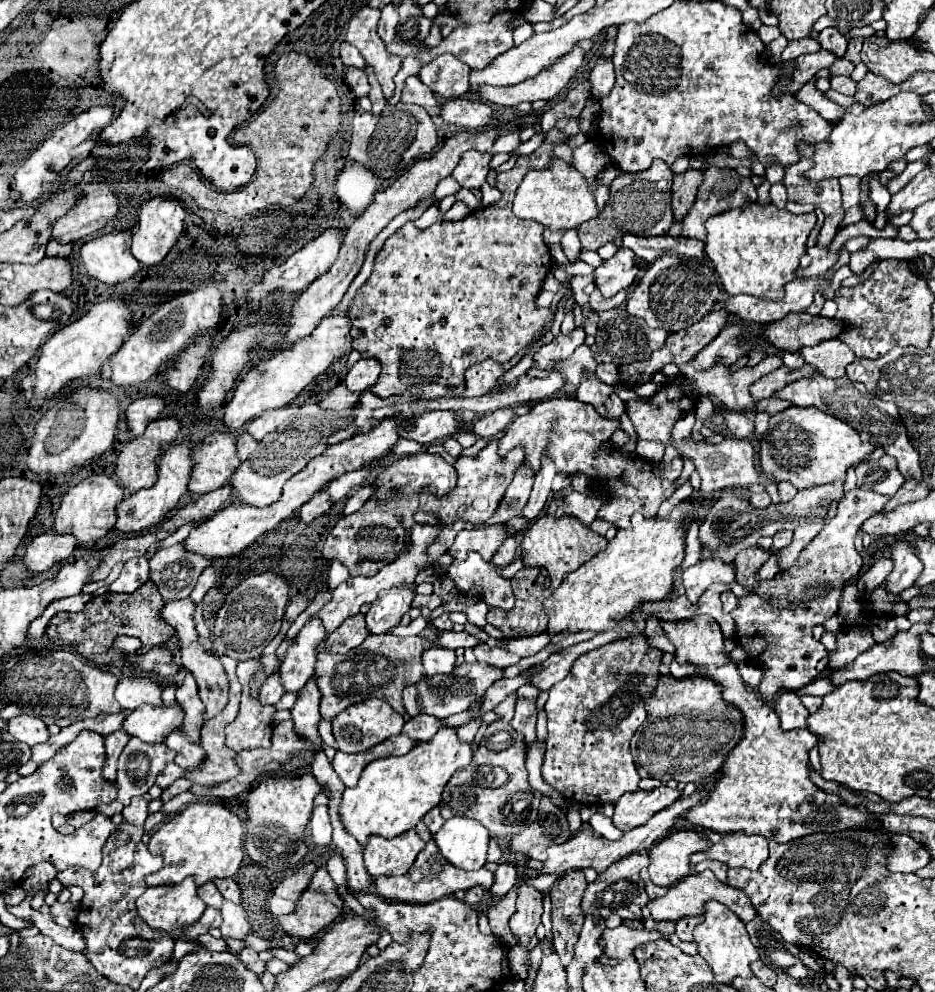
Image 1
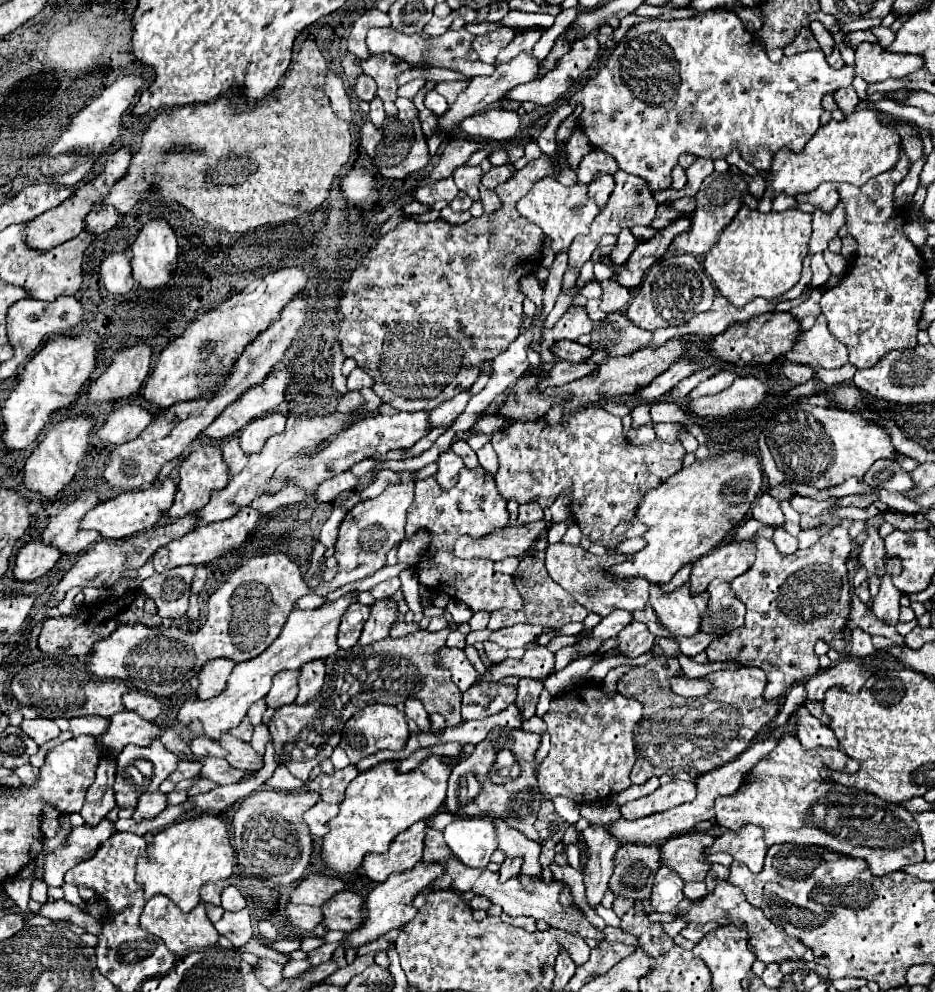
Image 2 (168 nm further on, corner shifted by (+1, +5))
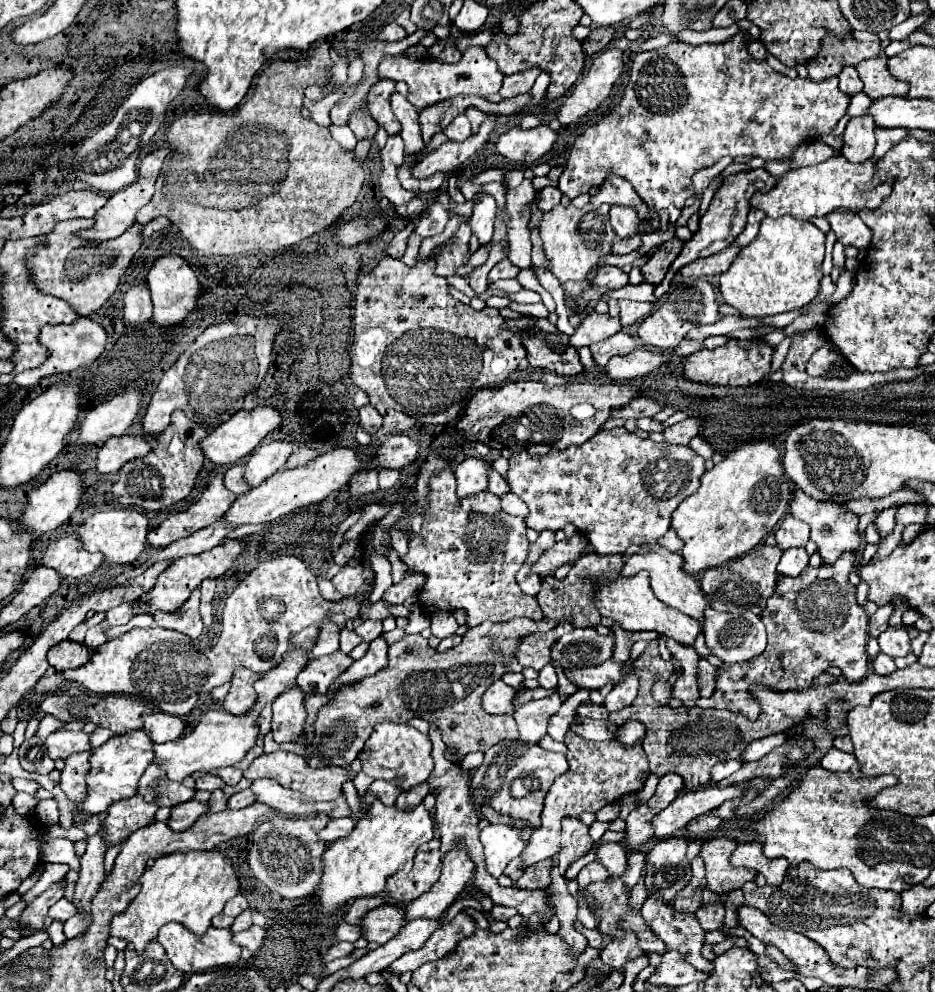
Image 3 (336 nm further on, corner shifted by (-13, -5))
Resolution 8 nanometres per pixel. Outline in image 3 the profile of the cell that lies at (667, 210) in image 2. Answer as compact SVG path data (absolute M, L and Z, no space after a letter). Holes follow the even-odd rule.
M674 237L672 241L662 243L660 249L658 249L658 251L648 259L648 263L640 269L644 281L650 283L650 285L658 285L658 283L664 279L664 275L668 273L668 267L674 263L674 259L676 259L676 255L680 253L682 245L684 245L684 243L682 243L680 239L676 239L676 237Z

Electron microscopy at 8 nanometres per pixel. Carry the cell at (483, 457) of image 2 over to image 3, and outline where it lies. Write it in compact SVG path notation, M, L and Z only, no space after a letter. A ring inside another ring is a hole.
M506 493L506 495L502 497L502 509L504 509L506 513L510 513L510 515L520 515L522 519L528 517L528 507L524 505L524 501L522 501L520 497L516 497L516 495L512 495L512 493Z

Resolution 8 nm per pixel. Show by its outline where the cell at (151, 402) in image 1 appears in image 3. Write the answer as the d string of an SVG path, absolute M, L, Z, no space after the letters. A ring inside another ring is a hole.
M122 435L108 439L98 451L98 471L100 473L116 473L128 461L148 455L150 443L144 435Z

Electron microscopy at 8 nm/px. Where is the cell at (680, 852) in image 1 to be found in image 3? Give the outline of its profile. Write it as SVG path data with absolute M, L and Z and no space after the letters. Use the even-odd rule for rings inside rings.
M720 837L706 841L702 845L700 857L706 863L706 879L708 889L714 893L728 893L740 889L744 883L756 879L756 871L752 869L736 869L730 865L730 855L736 849L738 841L730 837Z

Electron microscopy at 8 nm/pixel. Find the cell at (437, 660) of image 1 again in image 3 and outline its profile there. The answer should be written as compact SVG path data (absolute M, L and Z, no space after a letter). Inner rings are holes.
M494 681L482 697L482 707L492 715L510 715L514 711L514 697L516 691L512 687L504 681Z

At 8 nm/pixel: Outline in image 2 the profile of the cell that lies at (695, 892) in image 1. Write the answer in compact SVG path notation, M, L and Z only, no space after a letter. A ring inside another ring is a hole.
M716 879L716 887L712 893L704 895L702 899L698 901L692 901L692 907L688 911L680 911L678 913L680 919L688 921L688 923L708 923L708 921L716 921L716 923L728 923L728 921L734 921L738 927L746 925L746 931L750 935L750 945L752 945L752 951L756 953L756 957L760 961L766 961L766 963L778 963L782 959L802 959L802 961L812 961L814 959L814 953L810 947L806 947L800 939L796 937L788 937L778 925L772 925L768 921L768 917L762 913L762 909L750 905L746 901L746 895L730 885L728 881L724 879Z

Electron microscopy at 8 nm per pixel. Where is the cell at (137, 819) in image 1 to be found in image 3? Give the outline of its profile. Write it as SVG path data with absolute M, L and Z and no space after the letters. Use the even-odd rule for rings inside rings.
M196 799L186 801L178 807L172 807L172 817L168 821L168 827L172 831L186 831L190 827L194 827L194 823L210 813L210 805L208 803L200 803Z

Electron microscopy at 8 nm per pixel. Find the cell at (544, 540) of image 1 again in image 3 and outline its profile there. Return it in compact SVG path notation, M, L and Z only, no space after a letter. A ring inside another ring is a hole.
M642 571L636 577L618 577L616 581L610 581L608 585L604 585L598 595L596 595L596 605L600 609L602 617L608 617L616 623L622 625L622 629L626 631L656 631L660 635L666 635L670 639L674 639L680 645L688 645L692 647L696 641L696 635L702 631L700 623L696 619L692 619L690 615L684 615L680 611L674 611L672 607L664 605L662 601L658 601L650 589L650 579L648 575Z

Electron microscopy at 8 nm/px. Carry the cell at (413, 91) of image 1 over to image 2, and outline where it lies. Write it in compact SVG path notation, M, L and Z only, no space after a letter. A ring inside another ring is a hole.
M432 89L432 91L426 93L426 97L424 97L424 105L426 105L430 111L434 111L436 115L446 113L446 109L448 109L446 99L444 99L436 89Z

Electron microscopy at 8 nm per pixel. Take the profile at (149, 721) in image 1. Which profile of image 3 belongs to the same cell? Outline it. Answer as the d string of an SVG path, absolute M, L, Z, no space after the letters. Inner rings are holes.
M128 731L126 735L112 737L104 745L92 751L90 755L90 771L88 771L88 797L82 805L78 805L78 813L74 815L74 825L86 823L92 815L104 813L114 801L128 799L138 793L138 779L146 771L146 767L152 763L152 739L146 731Z

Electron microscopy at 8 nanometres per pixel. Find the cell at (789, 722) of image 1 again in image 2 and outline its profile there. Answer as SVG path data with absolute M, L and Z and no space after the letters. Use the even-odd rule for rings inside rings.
M798 705L798 709L790 715L792 721L798 721L798 733L796 737L800 739L804 749L812 747L838 747L838 739L834 737L832 729L828 725L822 725L816 717L806 713L804 705Z

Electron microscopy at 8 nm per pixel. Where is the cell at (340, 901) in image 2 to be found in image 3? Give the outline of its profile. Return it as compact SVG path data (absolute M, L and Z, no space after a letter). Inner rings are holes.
M384 905L374 911L370 911L362 921L362 931L368 941L374 943L386 943L388 939L396 937L396 931L404 927L404 911L396 905Z

